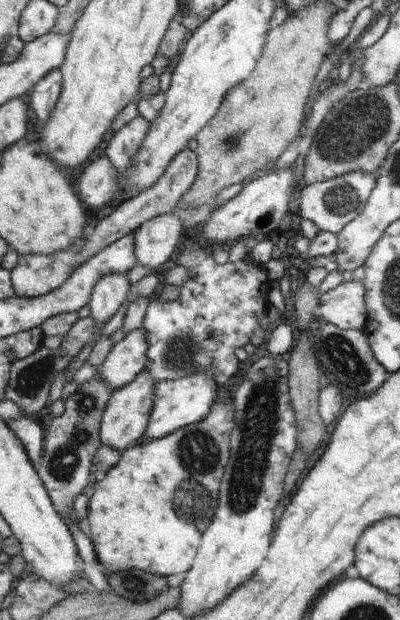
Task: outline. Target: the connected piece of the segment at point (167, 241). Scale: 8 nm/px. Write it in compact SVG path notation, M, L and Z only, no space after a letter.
M175 214L159 215L133 232L133 254L140 265L155 272L181 245L183 222Z

